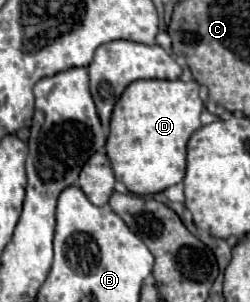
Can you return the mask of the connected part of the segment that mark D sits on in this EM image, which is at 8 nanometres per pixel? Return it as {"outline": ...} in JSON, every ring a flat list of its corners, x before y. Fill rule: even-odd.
{"outline":[[137,80,133,84,129,84,125,88,125,92,121,94,119,102,115,104,115,110,113,110,113,116,111,116,111,134,107,138,107,156,111,160,111,168,115,172,115,178,121,180,129,192,133,194,139,194,139,196,147,196,147,194,155,194,155,192,163,192,165,188,173,186,173,184,179,184,183,178,185,178,185,164,187,164,187,142,191,138,191,134,195,130,201,128,201,116,203,112,203,102,199,98,199,84,195,80,191,82,183,82,183,80]]}

